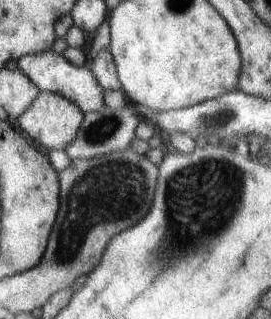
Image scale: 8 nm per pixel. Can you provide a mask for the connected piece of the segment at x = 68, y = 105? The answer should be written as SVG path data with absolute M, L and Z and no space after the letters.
M41 92L33 107L16 122L32 140L44 145L49 151L68 151L79 135L86 114L73 100L51 92Z

